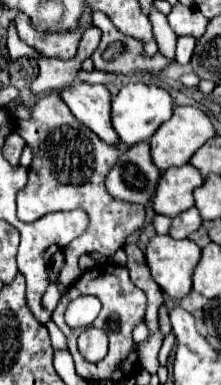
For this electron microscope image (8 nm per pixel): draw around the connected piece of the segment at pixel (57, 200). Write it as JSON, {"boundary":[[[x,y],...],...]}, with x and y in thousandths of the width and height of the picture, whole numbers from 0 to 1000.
{"boundary":[[[226,242],[190,252],[145,278],[145,304],[127,314],[81,309],[72,345],[118,366],[145,387],[154,413],[127,439],[127,475],[81,501],[81,569],[145,574],[181,569],[217,548],[326,548],[371,543],[398,558],[389,600],[335,621],[299,647],[299,683],[262,714],[262,730],[317,745],[353,725],[353,668],[380,657],[443,652],[471,668],[507,668],[534,642],[570,631],[570,616],[652,584],[652,538],[615,527],[561,527],[516,517],[471,481],[480,444],[525,423],[525,413],[570,392],[570,377],[471,371],[389,335],[353,309],[335,309],[326,288],[271,257],[262,242]]]}

